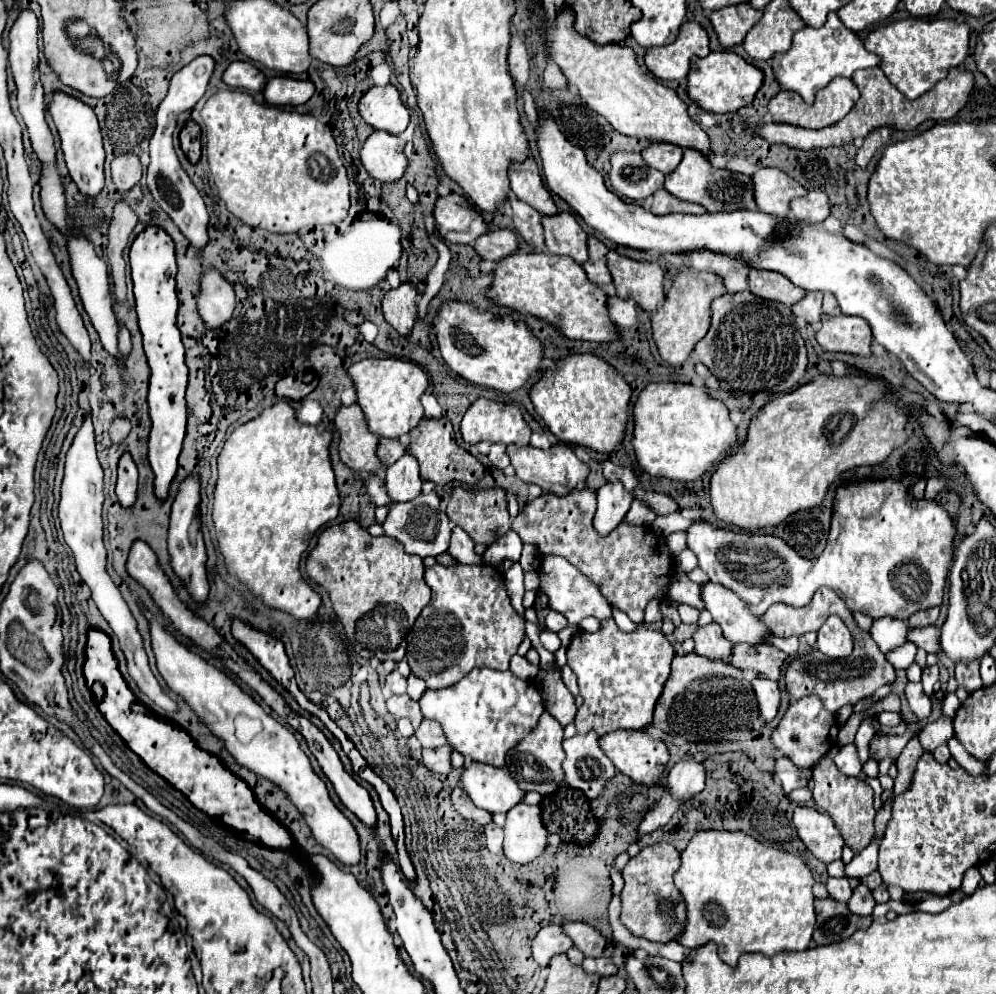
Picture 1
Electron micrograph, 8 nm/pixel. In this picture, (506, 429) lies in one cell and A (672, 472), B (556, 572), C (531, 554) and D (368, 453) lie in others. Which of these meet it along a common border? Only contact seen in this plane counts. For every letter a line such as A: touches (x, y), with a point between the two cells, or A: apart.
A: apart
B: apart
C: apart
D: apart

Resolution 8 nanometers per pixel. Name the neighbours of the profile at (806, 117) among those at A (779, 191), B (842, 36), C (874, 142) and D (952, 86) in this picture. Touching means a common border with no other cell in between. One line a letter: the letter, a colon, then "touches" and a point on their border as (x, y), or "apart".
A: apart
B: touches (817, 92)
C: apart
D: touches (825, 126)

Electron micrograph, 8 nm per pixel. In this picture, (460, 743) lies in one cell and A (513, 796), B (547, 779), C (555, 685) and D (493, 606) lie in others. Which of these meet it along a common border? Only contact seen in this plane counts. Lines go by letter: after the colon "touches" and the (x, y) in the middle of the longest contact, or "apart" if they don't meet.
A: touches (487, 763)
B: touches (521, 738)
C: touches (539, 694)
D: touches (467, 674)

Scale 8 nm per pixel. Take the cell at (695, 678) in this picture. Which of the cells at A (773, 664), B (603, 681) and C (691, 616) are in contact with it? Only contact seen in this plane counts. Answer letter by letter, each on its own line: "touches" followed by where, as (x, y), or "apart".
A: touches (734, 666)
B: touches (662, 689)
C: apart

